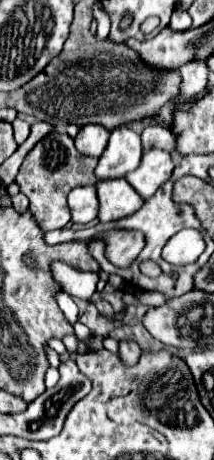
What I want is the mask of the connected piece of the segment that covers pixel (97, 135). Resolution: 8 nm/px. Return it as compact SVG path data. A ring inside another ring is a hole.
M86 125L80 129L80 133L76 135L76 149L82 153L82 155L88 155L88 157L100 157L106 149L106 143L108 143L108 135L110 131L106 127L100 127L100 125Z

